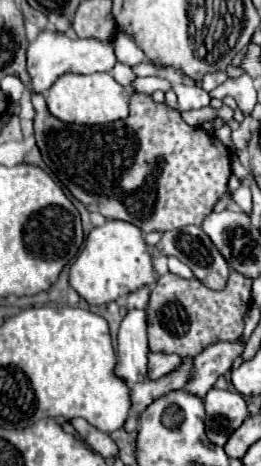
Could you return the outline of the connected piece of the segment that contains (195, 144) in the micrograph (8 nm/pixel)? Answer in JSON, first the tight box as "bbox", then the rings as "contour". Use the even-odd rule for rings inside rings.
{"bbox":[32,92,230,232],"contour":[[[134,92],[130,98],[130,114],[124,120],[116,120],[104,126],[80,126],[54,118],[40,94],[32,98],[36,118],[34,134],[46,166],[52,166],[52,174],[80,200],[90,212],[100,212],[106,220],[124,220],[138,226],[142,232],[166,232],[188,224],[200,226],[212,212],[214,204],[228,192],[230,178],[230,152],[216,136],[210,136],[202,128],[188,126],[176,108],[156,104],[152,96]],[[150,178],[152,178],[152,214],[150,214]]]}

